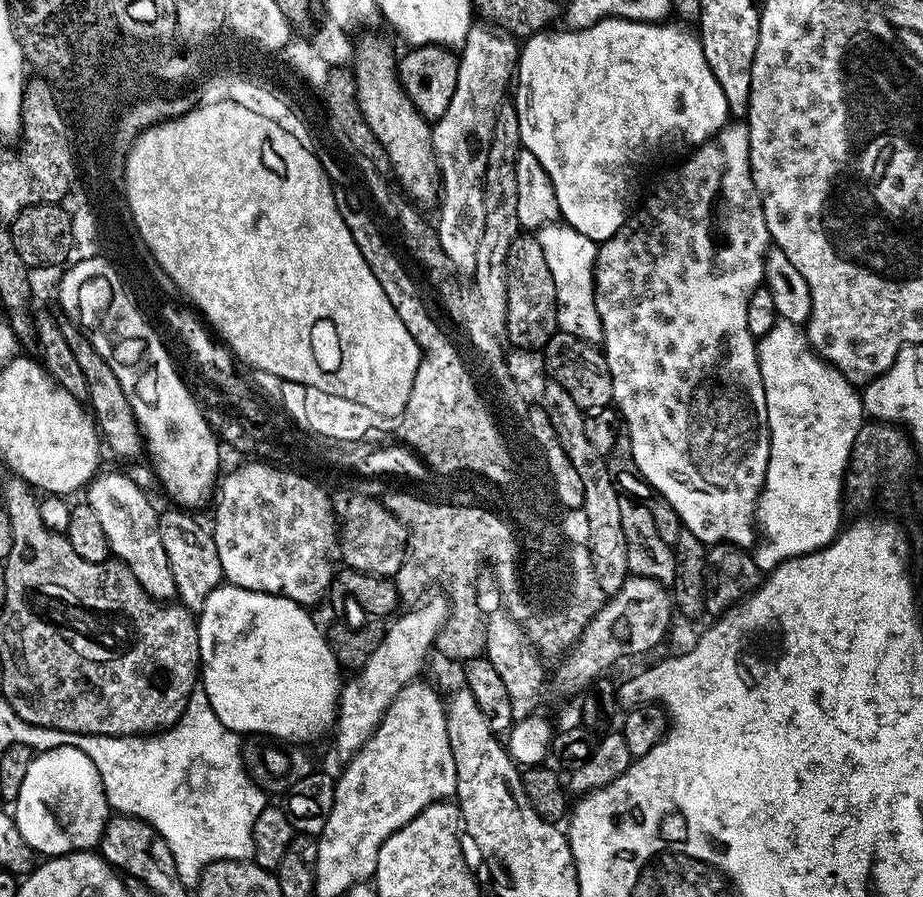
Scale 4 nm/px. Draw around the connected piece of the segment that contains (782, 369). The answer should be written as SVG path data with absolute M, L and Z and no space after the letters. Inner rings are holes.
M777 319L768 333L759 337L756 357L760 363L762 386L766 390L770 458L764 485L760 487L760 496L756 499L756 523L760 537L754 548L754 559L761 573L767 574L790 558L825 548L841 531L844 471L854 438L858 438L858 430L866 423L866 413L857 385L814 351L801 325Z

